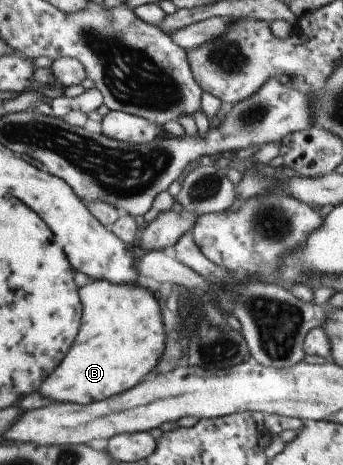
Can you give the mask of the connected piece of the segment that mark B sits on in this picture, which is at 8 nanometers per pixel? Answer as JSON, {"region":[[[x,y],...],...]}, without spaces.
{"region":[[[104,279],[90,280],[77,293],[82,314],[76,339],[39,389],[52,403],[87,405],[120,394],[137,385],[164,353],[166,333],[160,303],[139,282],[114,284]]]}

